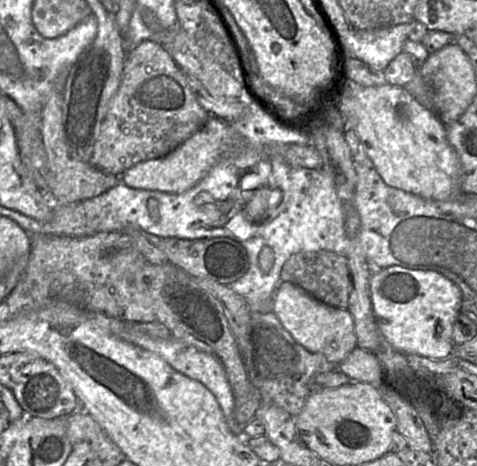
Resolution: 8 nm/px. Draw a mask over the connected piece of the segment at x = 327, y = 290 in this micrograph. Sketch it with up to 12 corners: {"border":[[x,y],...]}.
{"border":[[303,251],[284,263],[281,281],[348,309],[345,256]]}

